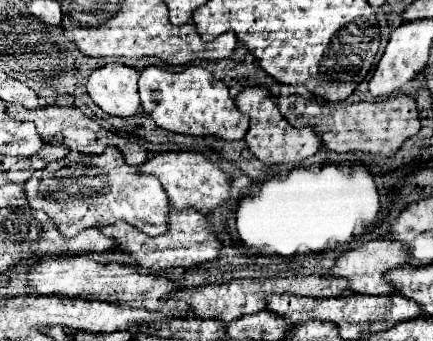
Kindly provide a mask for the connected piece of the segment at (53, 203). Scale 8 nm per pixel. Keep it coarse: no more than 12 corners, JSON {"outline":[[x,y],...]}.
{"outline":[[118,147],[74,153],[24,185],[66,237],[126,221],[168,229],[154,175]]}

